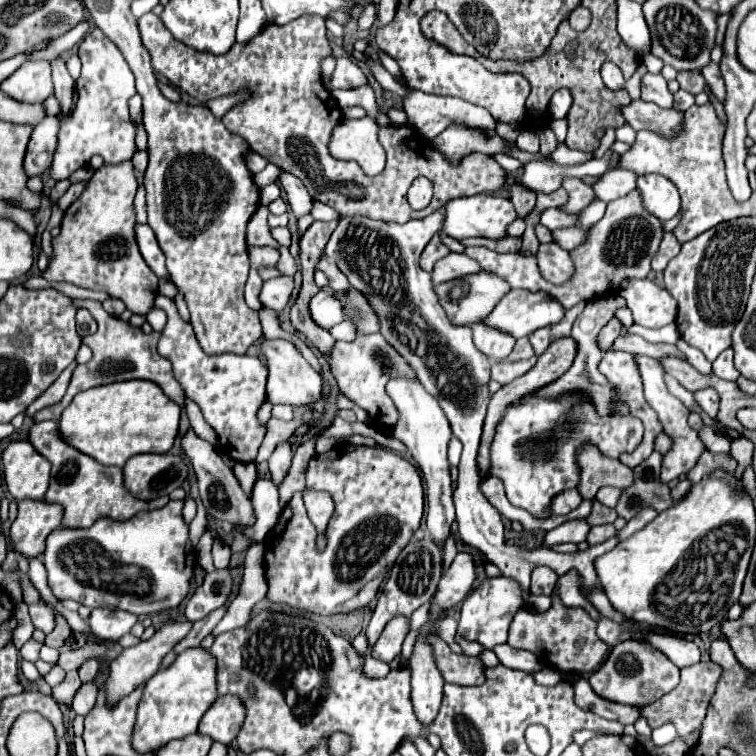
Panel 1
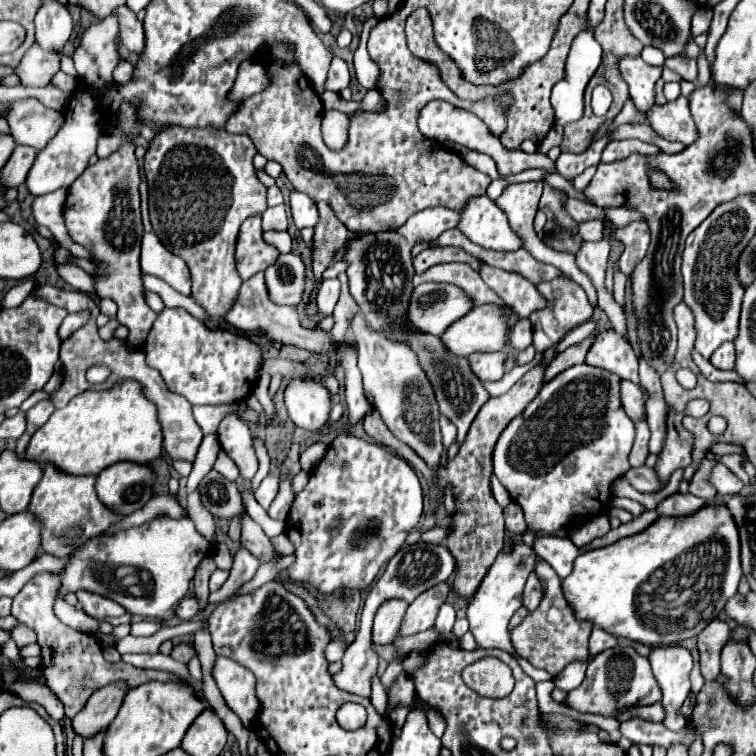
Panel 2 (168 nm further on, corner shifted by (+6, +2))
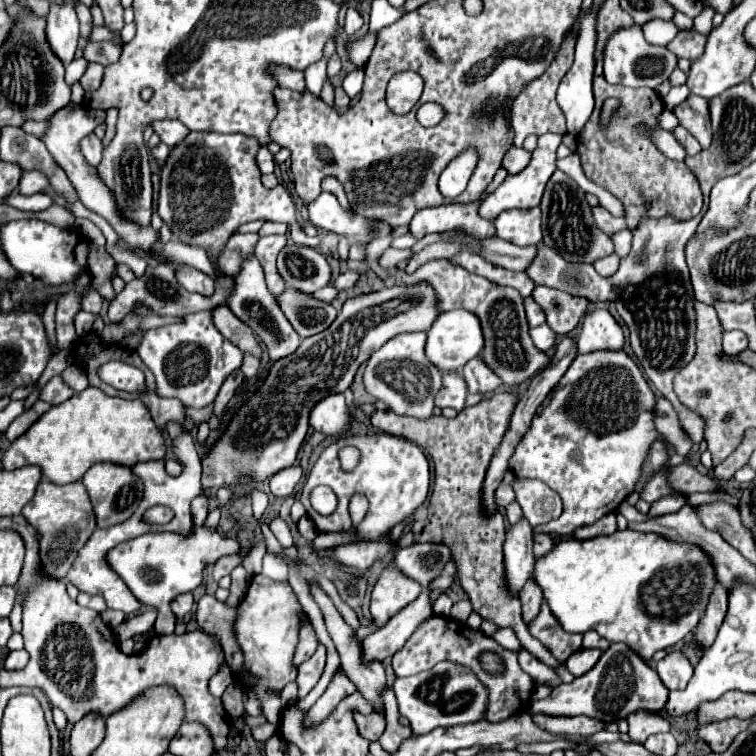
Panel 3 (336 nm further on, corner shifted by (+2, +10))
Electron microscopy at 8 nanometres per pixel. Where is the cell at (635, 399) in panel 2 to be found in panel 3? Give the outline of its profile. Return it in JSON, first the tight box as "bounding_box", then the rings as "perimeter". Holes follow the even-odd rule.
{"bounding_box":[656,396,694,456],"perimeter":[[[658,396],[658,406],[656,408],[658,408],[658,414],[660,414],[660,416],[656,416],[656,428],[658,428],[658,432],[662,432],[662,436],[676,446],[678,454],[682,454],[682,456],[688,454],[694,444],[690,442],[690,436],[680,426],[678,414],[672,408],[672,404],[664,396]]]}

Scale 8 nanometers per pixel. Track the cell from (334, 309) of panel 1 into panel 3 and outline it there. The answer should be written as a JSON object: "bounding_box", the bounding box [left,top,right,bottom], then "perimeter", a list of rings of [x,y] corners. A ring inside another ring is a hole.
{"bounding_box":[334,270,360,290],"perimeter":[[[346,270],[338,278],[334,278],[334,286],[338,290],[346,290],[346,288],[352,288],[358,282],[358,278],[360,278],[358,270]]]}

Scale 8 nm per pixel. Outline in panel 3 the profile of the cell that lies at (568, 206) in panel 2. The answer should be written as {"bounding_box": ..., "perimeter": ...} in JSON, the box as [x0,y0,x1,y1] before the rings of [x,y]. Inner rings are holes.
{"bounding_box":[592,206,626,236],"perimeter":[[[594,206],[594,208],[592,208],[592,214],[594,214],[594,220],[596,220],[596,224],[600,226],[600,230],[606,232],[608,236],[612,236],[612,234],[616,234],[616,232],[620,232],[620,230],[626,228],[624,218],[614,218],[614,216],[612,216],[606,208],[602,208],[602,206]]]}

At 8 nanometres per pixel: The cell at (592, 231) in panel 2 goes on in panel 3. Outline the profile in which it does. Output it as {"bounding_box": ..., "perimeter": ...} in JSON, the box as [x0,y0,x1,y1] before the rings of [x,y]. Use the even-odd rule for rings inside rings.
{"bounding_box":[612,230,632,258],"perimeter":[[[628,230],[618,232],[616,236],[612,236],[612,242],[614,242],[616,254],[618,254],[620,258],[626,258],[628,252],[630,252],[630,246],[632,246],[632,232],[628,232]]]}

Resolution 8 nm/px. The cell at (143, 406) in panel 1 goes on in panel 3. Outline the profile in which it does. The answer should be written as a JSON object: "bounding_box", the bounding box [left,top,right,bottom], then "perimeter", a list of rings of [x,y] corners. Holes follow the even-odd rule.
{"bounding_box":[2,388,166,484],"perimeter":[[[86,388],[84,392],[74,394],[70,400],[52,406],[46,414],[42,414],[22,436],[18,436],[2,456],[2,468],[14,470],[26,464],[34,464],[42,470],[42,478],[54,484],[70,484],[82,480],[86,470],[96,462],[110,462],[120,466],[134,466],[142,460],[160,460],[166,454],[164,436],[160,428],[154,424],[152,416],[148,416],[148,408],[138,400],[122,400],[110,398],[100,388]]]}

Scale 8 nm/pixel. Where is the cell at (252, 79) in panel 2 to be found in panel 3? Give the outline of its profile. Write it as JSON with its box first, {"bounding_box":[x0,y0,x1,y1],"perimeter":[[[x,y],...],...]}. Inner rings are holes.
{"bounding_box":[274,66,306,92],"perimeter":[[[276,66],[274,76],[278,76],[278,82],[282,84],[282,88],[292,88],[296,92],[304,92],[306,84],[304,84],[304,74],[298,70],[290,70],[290,68],[280,68]]]}

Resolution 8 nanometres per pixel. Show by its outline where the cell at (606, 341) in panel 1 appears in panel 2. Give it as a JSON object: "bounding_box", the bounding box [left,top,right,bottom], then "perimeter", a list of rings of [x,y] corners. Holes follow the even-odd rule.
{"bounding_box":[544,334,594,380],"perimeter":[[[594,334],[588,336],[588,338],[584,338],[582,342],[578,342],[578,344],[574,344],[574,346],[568,346],[564,352],[556,354],[554,360],[550,362],[550,366],[546,368],[544,380],[548,380],[548,378],[554,376],[554,374],[560,374],[564,368],[570,368],[570,366],[574,366],[574,364],[584,362],[584,356],[588,354],[592,342],[594,342]]]}

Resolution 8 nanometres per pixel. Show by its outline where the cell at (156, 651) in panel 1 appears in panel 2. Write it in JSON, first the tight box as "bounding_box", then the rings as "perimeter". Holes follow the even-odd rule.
{"bounding_box":[72,682,130,736],"perimeter":[[[114,682],[104,688],[98,688],[88,698],[86,706],[72,718],[74,732],[80,736],[94,736],[102,728],[110,726],[128,690],[130,688],[124,682]]]}

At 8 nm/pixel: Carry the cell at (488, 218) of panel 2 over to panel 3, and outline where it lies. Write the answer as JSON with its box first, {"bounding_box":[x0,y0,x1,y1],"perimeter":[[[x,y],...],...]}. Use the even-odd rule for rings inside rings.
{"bounding_box":[496,208,542,246],"perimeter":[[[540,208],[528,210],[508,210],[502,212],[496,222],[498,238],[508,240],[516,246],[530,246],[542,242],[542,222],[540,222]]]}

